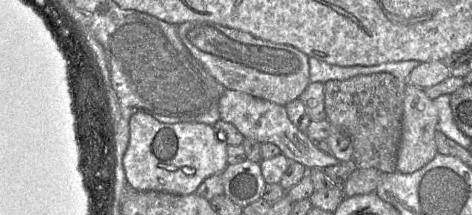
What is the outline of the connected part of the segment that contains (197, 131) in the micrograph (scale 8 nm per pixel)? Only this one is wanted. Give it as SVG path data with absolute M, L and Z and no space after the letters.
M140 112L130 118L129 125L130 140L123 166L134 191L193 194L206 178L222 174L229 165L228 144L218 140L218 132L211 125L195 122L165 124Z

